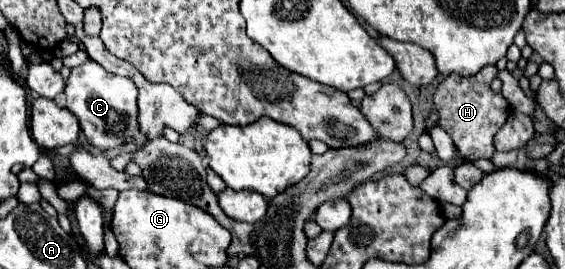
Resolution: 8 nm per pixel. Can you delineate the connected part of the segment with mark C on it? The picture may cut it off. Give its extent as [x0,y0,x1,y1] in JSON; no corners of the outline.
[64,61,146,151]

